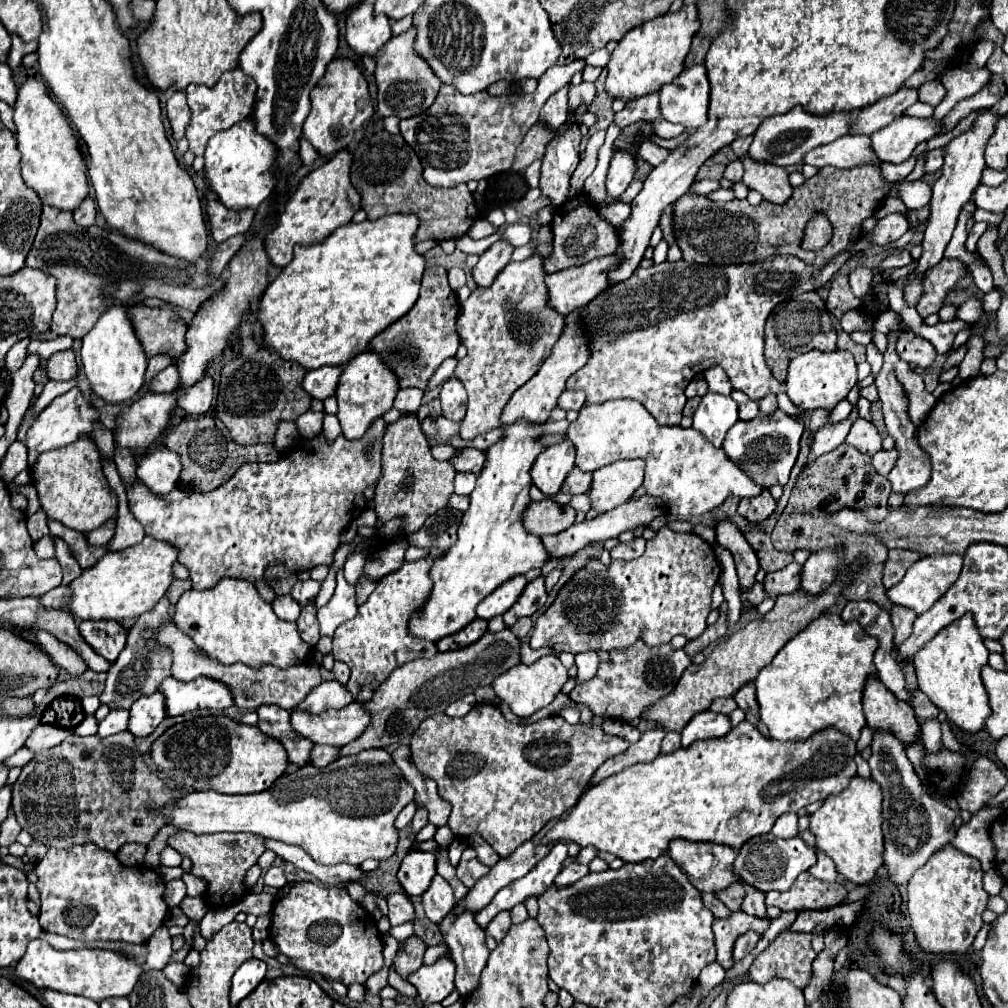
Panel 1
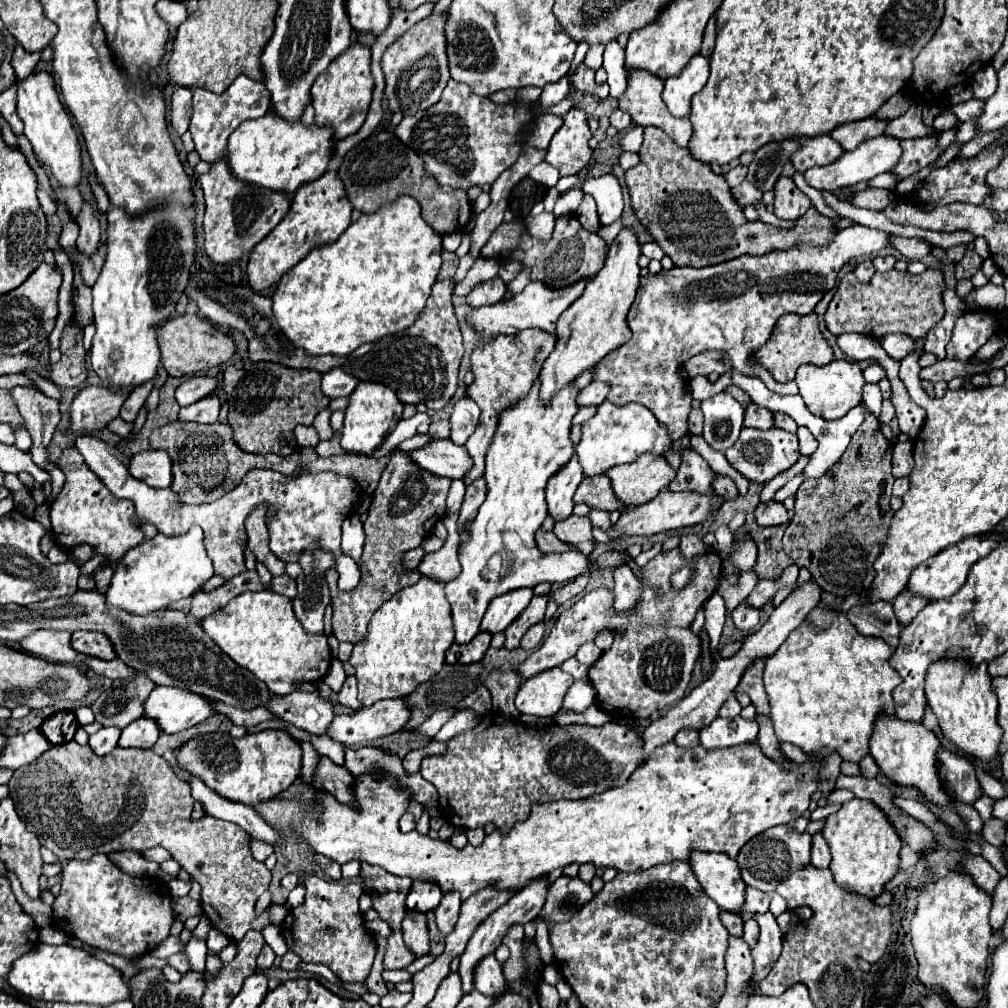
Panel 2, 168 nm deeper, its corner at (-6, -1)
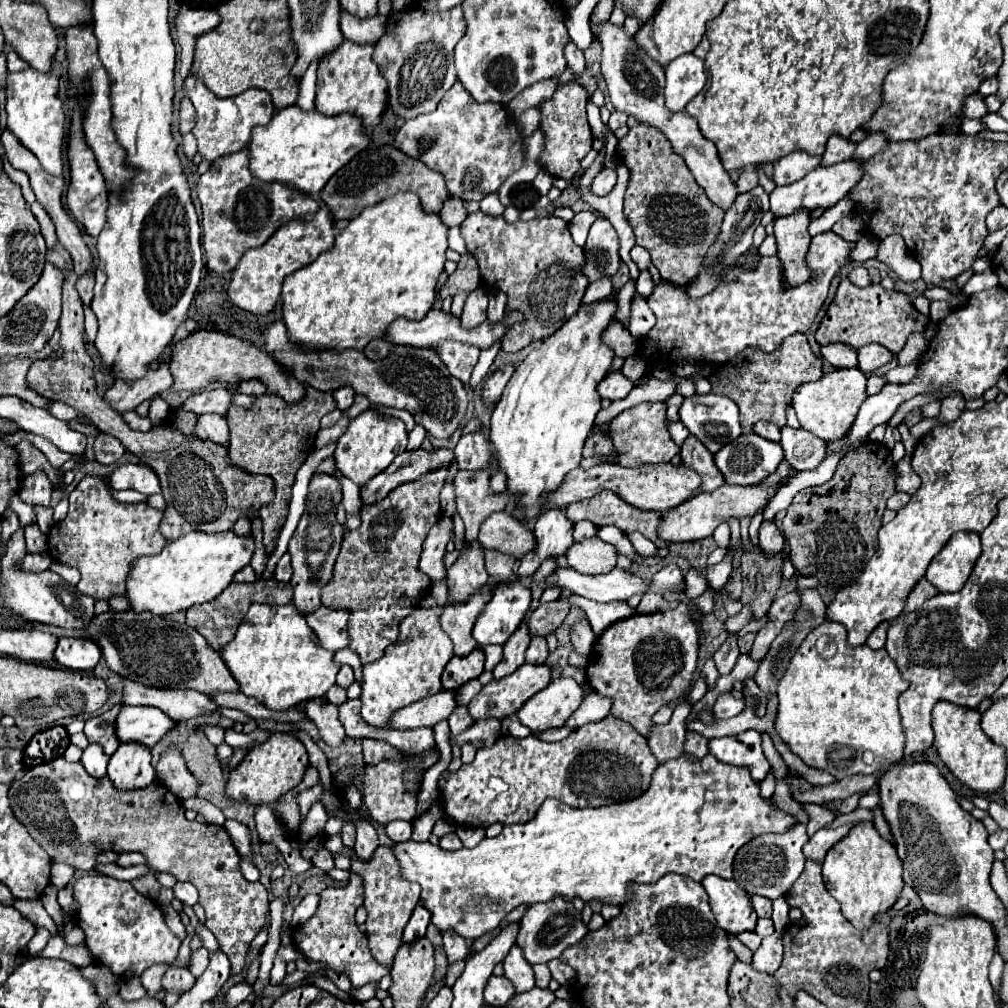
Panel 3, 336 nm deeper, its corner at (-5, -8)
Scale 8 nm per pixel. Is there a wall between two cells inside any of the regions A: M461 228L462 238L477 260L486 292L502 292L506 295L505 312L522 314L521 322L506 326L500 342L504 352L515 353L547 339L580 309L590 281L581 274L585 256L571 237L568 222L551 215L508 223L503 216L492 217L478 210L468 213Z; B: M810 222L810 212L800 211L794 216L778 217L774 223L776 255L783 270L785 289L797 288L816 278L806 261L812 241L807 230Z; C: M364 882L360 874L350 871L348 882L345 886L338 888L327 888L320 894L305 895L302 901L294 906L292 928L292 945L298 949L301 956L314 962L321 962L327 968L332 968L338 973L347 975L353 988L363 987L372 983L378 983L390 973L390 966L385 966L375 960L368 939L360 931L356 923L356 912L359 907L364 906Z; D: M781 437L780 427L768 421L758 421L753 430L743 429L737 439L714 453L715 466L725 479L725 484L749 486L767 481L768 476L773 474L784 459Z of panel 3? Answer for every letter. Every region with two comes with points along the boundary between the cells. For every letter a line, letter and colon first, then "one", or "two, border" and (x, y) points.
A: one
B: one
C: two, border (320, 894), (314, 913), (301, 924), (291, 926)
D: two, border (751, 430), (768, 440), (779, 442)

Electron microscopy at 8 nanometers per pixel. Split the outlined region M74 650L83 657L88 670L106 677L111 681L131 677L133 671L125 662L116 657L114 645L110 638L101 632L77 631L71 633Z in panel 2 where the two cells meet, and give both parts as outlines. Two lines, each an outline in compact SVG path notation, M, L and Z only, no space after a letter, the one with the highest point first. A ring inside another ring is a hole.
M77 631L71 633L71 643L80 656L95 656L105 661L117 658L112 641L101 632Z
M83 655L82 657L88 670L99 674L100 678L106 677L113 681L116 679L126 679L126 677L131 677L133 673L132 669L128 667L125 662L122 662L120 658L114 658L112 661L105 661L95 656Z

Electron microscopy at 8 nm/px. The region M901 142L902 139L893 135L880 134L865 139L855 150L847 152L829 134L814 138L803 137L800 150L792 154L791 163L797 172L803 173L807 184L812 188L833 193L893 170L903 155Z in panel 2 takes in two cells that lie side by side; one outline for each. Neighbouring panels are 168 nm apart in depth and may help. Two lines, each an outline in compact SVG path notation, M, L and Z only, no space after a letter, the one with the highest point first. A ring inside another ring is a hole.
M829 134L814 138L803 137L800 150L792 154L791 163L797 172L804 173L812 167L837 162L844 153L844 147Z
M880 134L875 138L867 138L862 141L855 150L851 152L845 151L844 155L832 164L825 166L812 167L803 173L807 184L812 188L820 191L835 192L842 188L853 186L858 182L869 181L885 172L890 172L895 168L898 162L901 161L903 148L901 145L902 139L896 138L893 135Z

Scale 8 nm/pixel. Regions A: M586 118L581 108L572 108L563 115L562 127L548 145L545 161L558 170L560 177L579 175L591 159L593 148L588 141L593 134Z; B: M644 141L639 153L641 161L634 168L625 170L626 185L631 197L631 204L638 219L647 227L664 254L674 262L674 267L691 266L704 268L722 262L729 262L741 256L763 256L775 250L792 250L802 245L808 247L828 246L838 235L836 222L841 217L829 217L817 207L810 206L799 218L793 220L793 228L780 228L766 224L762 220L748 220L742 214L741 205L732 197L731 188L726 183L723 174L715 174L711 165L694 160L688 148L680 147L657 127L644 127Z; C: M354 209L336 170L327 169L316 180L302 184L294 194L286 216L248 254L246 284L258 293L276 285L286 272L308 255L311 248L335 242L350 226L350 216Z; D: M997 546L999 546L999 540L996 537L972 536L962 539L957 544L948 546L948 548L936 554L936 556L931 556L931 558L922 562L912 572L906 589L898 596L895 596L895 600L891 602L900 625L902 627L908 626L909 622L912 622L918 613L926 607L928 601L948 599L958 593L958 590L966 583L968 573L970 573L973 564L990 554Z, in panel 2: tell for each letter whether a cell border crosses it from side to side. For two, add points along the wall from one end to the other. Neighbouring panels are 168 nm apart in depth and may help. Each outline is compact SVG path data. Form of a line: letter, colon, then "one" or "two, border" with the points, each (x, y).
A: one
B: one
C: one
D: two, border (907, 589), (912, 595), (923, 597), (927, 601)

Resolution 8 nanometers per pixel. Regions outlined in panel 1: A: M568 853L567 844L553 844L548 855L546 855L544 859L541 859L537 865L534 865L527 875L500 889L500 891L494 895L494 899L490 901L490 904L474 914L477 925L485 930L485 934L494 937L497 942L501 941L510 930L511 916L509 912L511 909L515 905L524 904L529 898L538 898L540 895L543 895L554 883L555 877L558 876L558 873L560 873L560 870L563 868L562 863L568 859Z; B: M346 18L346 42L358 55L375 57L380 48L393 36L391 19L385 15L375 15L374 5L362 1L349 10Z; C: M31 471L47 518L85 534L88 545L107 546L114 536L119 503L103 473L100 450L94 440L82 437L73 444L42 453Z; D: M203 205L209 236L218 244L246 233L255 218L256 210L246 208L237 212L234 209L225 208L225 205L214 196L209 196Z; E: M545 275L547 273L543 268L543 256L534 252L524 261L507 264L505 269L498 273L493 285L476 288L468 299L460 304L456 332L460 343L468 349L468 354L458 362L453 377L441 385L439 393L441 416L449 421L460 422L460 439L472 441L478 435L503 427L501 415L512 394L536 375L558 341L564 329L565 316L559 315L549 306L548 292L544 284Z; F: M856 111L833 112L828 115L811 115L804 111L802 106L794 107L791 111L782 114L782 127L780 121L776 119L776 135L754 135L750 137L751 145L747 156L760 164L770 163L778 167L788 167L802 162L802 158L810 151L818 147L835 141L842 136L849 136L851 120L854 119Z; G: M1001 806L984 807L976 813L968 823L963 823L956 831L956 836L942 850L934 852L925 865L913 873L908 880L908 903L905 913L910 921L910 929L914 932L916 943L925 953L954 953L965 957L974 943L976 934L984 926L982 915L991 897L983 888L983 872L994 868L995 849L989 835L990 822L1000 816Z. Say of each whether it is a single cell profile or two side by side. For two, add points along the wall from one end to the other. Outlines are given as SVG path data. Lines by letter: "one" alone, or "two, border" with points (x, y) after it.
A: two, border (508, 912), (506, 910), (501, 911), (485, 929)
B: one
C: two, border (115, 519), (109, 518), (98, 528), (85, 534)
D: one
E: two, border (453, 377), (459, 380), (467, 397), (466, 412), (461, 422)
F: one
G: two, border (948, 844), (973, 856), (983, 871)

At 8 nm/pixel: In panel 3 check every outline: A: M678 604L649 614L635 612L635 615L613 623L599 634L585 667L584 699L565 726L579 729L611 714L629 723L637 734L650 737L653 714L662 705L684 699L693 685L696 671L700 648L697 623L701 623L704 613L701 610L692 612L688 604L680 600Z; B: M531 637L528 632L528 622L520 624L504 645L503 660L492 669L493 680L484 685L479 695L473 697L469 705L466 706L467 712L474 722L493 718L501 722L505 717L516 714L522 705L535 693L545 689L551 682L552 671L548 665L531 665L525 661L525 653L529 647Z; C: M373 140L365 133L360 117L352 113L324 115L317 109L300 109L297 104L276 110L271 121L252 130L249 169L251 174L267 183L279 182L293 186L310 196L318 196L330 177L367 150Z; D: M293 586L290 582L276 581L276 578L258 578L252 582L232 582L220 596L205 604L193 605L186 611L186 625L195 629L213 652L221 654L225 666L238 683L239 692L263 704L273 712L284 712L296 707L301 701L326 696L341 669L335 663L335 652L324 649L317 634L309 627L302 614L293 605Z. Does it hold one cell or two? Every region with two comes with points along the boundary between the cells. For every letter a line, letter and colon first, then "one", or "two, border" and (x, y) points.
A: two, border (586, 683), (602, 696), (611, 699), (610, 713)
B: two, border (525, 663), (506, 676), (493, 680)
C: one
D: two, border (291, 603), (274, 605), (253, 602), (240, 621), (234, 636), (224, 646), (221, 653)

